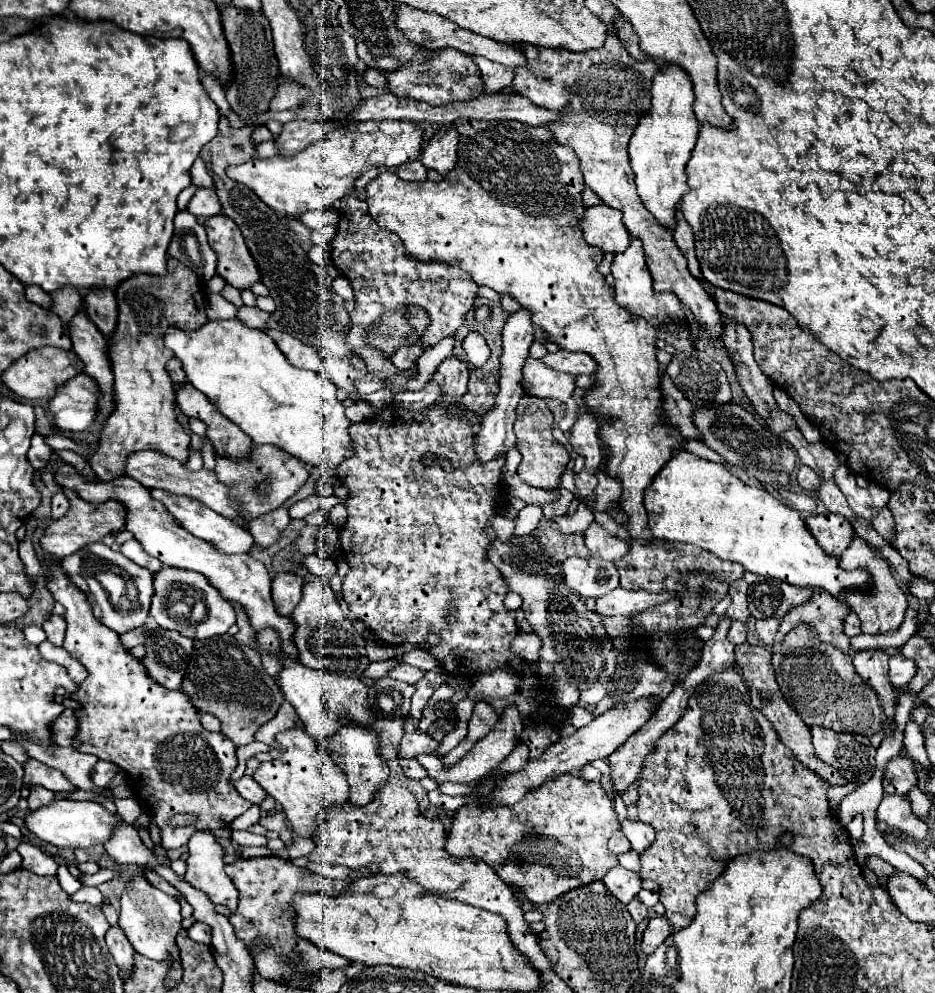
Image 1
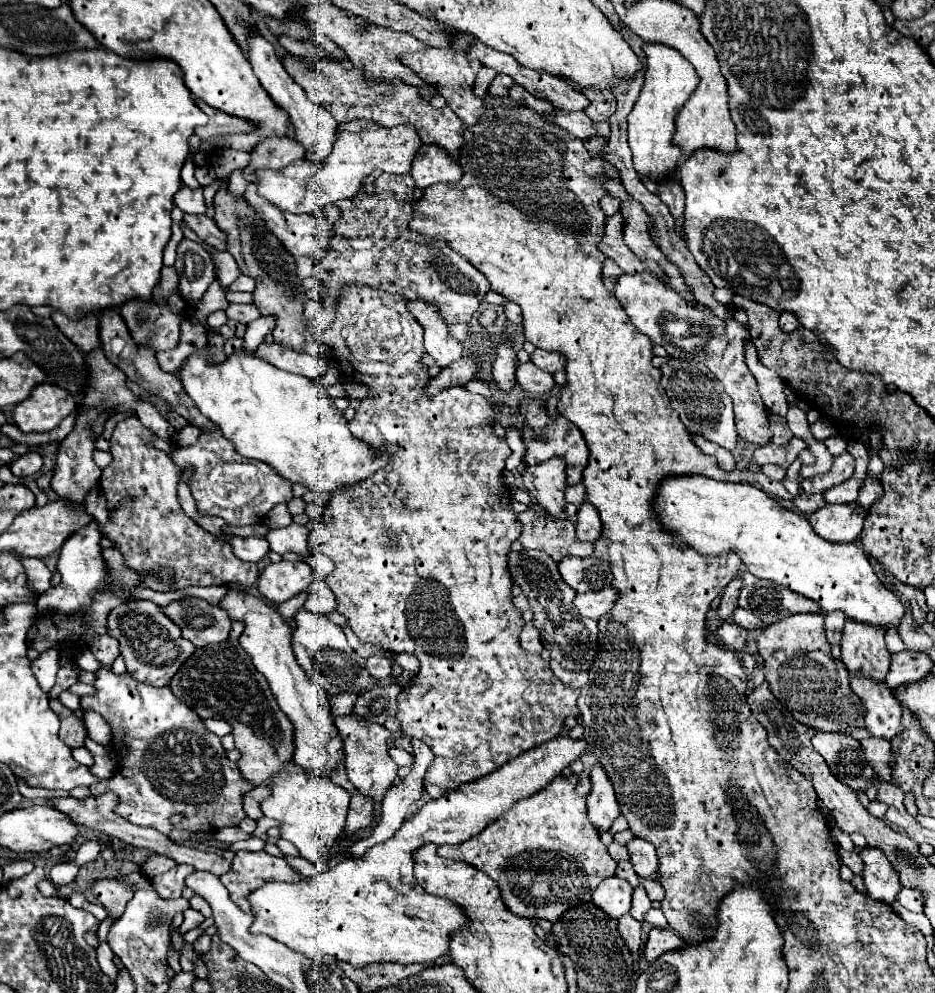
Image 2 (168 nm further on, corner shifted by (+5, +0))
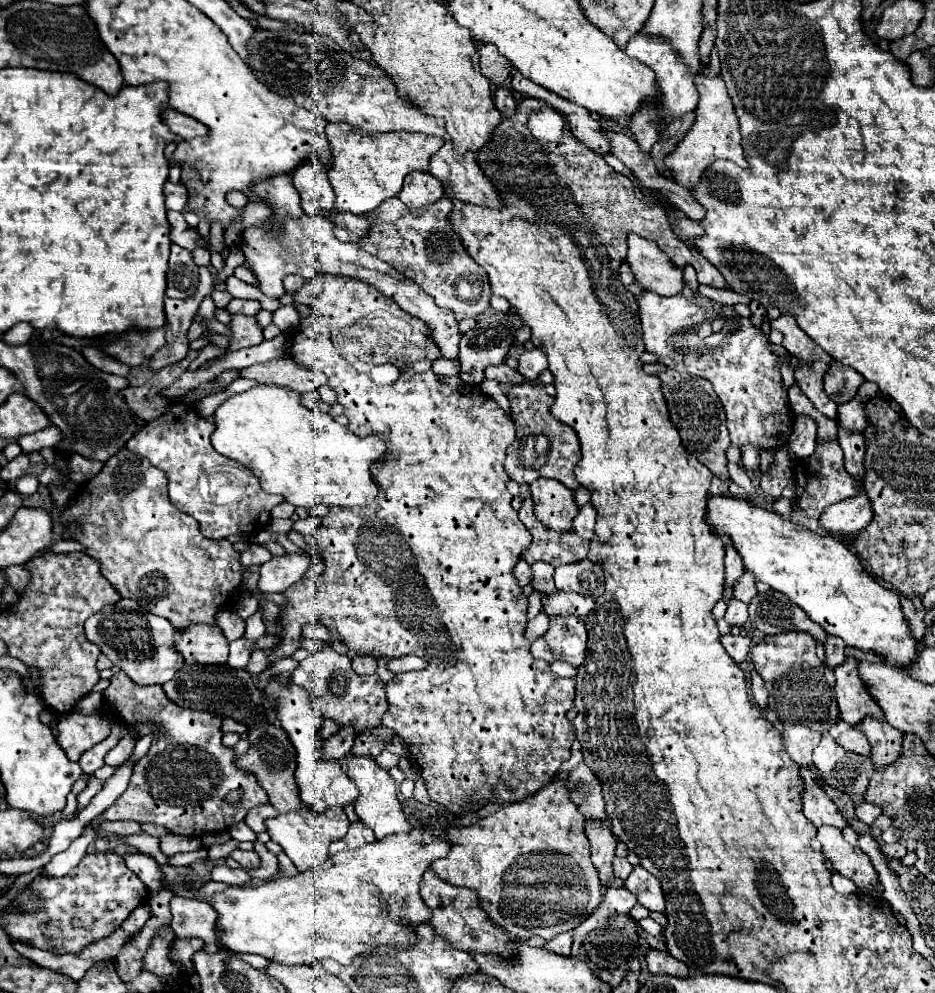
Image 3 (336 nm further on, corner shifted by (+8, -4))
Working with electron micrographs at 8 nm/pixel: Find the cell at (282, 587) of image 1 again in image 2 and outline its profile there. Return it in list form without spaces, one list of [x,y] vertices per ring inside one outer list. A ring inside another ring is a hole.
[[[305,561],[269,563],[259,575],[259,591],[275,605],[295,597],[313,583],[313,569]]]

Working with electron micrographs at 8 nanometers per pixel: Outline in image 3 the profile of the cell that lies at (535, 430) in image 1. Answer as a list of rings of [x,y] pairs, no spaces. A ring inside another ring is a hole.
[[[538,479],[530,485],[534,499],[534,515],[542,525],[554,531],[570,531],[572,519],[578,515],[578,505],[570,489],[554,479]]]

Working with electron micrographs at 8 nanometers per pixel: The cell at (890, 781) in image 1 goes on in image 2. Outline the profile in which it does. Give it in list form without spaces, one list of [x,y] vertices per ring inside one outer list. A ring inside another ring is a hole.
[[[879,737],[863,739],[861,747],[865,751],[867,763],[875,771],[873,783],[871,783],[871,787],[865,793],[867,793],[867,797],[871,801],[875,801],[877,799],[877,783],[879,781],[893,783],[893,761],[895,761],[895,755],[891,753],[891,743],[887,739],[879,739]]]

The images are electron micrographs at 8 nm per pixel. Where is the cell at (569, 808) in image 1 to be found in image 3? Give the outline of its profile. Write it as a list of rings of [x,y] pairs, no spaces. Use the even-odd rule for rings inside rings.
[[[554,779],[536,795],[524,799],[524,803],[500,807],[498,811],[478,819],[474,825],[452,827],[448,831],[448,841],[452,843],[450,853],[432,863],[432,871],[442,881],[474,889],[480,909],[520,941],[528,941],[534,935],[550,941],[556,935],[578,927],[602,901],[600,879],[596,879],[596,869],[590,861],[590,843],[584,833],[584,819],[580,819],[580,813],[572,807],[568,791],[564,791],[564,783],[566,781]]]

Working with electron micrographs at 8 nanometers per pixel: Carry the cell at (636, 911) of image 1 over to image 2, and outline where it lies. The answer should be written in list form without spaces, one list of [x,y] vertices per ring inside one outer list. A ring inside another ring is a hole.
[[[627,913],[627,915],[619,917],[619,931],[621,931],[627,947],[631,947],[631,953],[637,955],[639,945],[641,945],[641,923]]]

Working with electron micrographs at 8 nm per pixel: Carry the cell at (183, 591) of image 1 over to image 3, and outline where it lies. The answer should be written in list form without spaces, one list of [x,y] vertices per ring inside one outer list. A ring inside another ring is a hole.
[[[192,627],[192,631],[182,631],[174,645],[184,655],[186,665],[224,665],[228,659],[228,641],[220,627]]]

